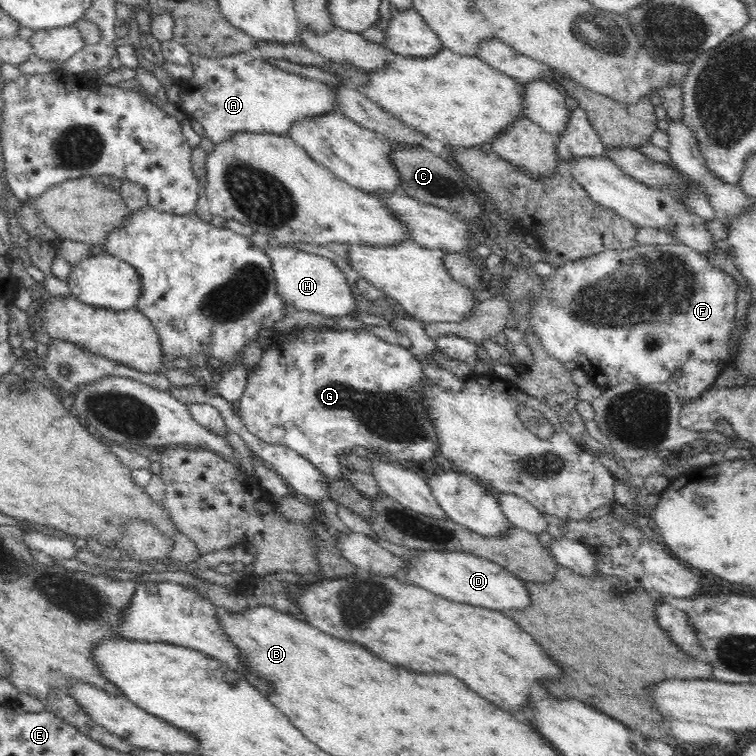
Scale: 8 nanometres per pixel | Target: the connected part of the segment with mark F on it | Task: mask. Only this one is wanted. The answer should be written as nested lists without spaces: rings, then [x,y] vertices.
[[[680,242],[678,244],[636,245],[628,250],[605,250],[589,257],[554,266],[550,277],[543,279],[541,295],[538,295],[531,302],[528,321],[542,343],[543,349],[550,357],[560,360],[562,364],[567,362],[577,363],[578,368],[586,371],[594,384],[600,389],[615,388],[623,383],[667,384],[669,390],[672,390],[678,400],[683,403],[702,395],[702,392],[706,392],[731,363],[730,334],[732,334],[732,328],[734,328],[737,289],[736,280],[729,273],[722,271],[719,267],[714,267],[704,255]]]

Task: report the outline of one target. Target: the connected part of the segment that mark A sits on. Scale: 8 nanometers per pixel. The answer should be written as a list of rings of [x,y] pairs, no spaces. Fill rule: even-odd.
[[[256,52],[231,53],[227,57],[190,57],[192,77],[175,99],[178,110],[202,124],[207,141],[218,144],[237,132],[287,135],[292,123],[337,112],[335,87],[286,72],[264,61]]]

